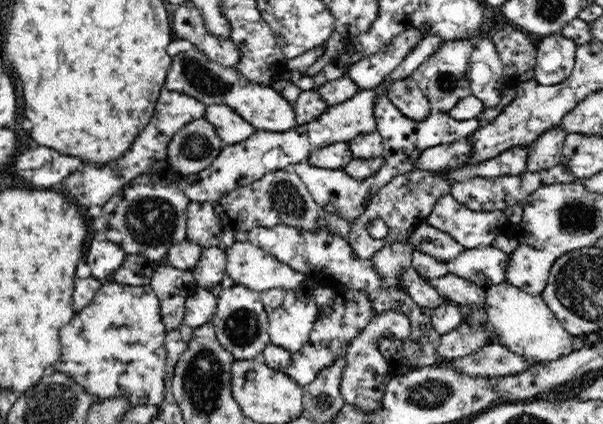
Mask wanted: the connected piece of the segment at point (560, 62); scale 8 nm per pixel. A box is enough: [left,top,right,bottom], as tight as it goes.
[534,34,578,86]

